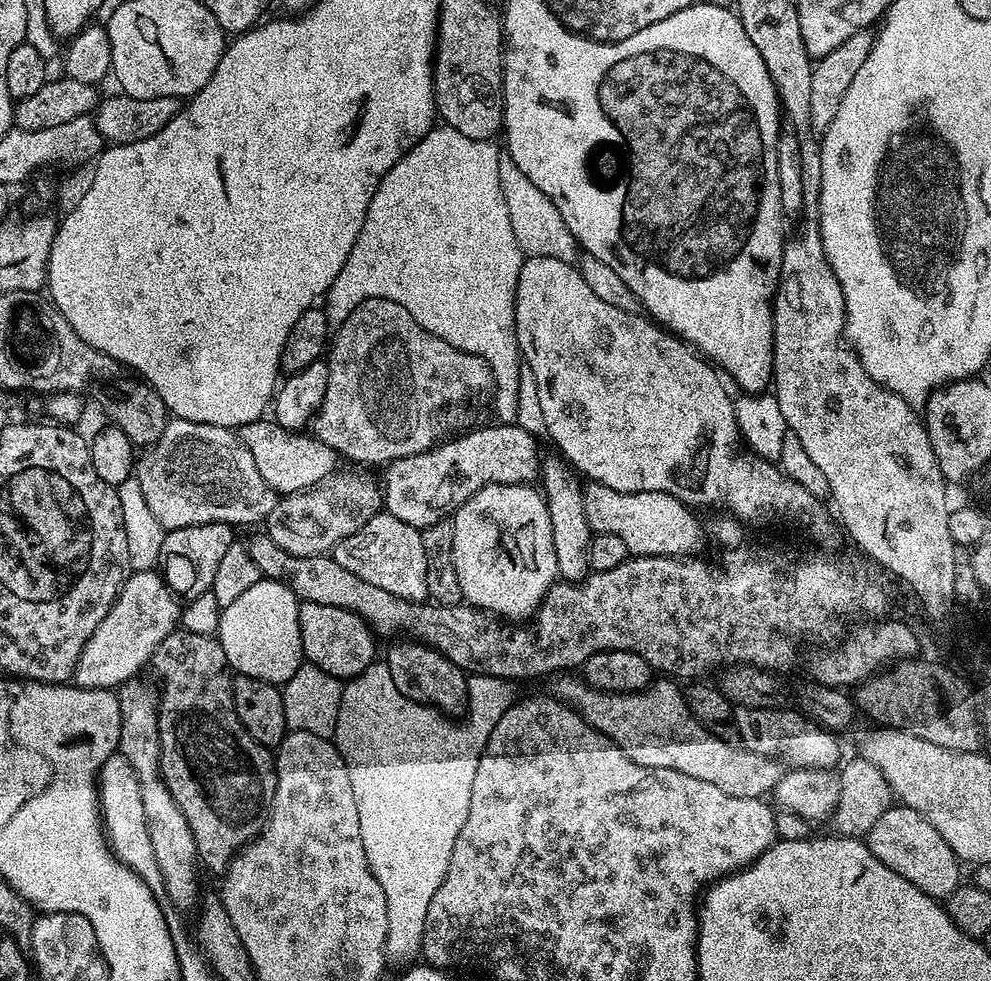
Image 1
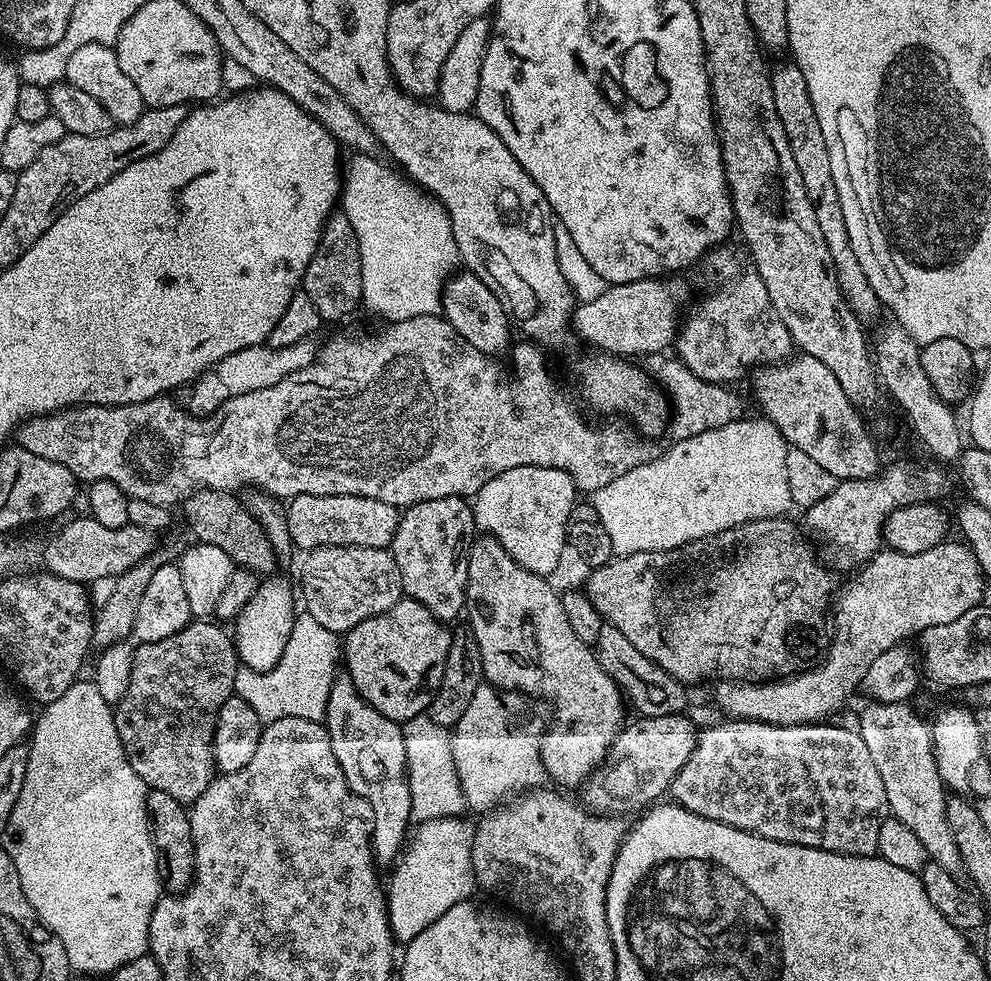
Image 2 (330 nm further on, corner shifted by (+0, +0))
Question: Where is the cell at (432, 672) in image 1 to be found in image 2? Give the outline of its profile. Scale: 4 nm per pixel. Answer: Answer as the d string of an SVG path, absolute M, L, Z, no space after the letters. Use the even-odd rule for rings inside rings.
M463 496L430 498L403 509L390 545L403 595L422 602L441 622L461 615L468 594L468 554L477 535L472 504Z

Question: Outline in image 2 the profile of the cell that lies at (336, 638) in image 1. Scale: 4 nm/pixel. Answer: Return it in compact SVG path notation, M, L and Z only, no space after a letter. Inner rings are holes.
M401 598L390 610L374 614L374 618L366 618L366 622L358 622L358 626L343 633L342 664L343 667L348 667L345 668L346 675L354 682L360 697L374 706L374 710L397 722L425 715L442 682L446 654L450 654L452 632L444 628L447 627L436 620L434 614L430 614L430 610L422 606L422 602Z

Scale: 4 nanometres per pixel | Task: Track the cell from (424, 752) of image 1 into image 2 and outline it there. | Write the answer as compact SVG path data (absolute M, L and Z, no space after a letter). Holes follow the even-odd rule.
M425 714L403 721L404 741L406 742L406 766L408 785L412 803L412 820L423 822L447 816L459 816L466 805L458 774L454 770L452 758L452 737L449 729L438 726Z

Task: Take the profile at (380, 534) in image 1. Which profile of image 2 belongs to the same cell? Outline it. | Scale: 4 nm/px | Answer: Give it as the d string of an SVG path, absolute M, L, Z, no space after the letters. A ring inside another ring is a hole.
M350 494L293 496L287 501L286 515L293 545L301 550L345 544L363 548L388 548L400 521L400 512L393 504Z

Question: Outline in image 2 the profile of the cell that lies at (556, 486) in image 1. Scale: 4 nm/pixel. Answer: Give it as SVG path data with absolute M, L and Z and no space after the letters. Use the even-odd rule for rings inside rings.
M467 270L457 271L449 276L444 283L440 306L444 319L450 322L450 326L454 326L454 330L458 330L458 334L462 334L462 338L466 338L466 342L470 342L470 346L474 346L474 350L482 350L482 354L493 358L499 357L501 355L499 352L509 351L513 343L513 321L502 306L502 302L494 298L494 290L490 290L490 286L482 282L482 278Z

